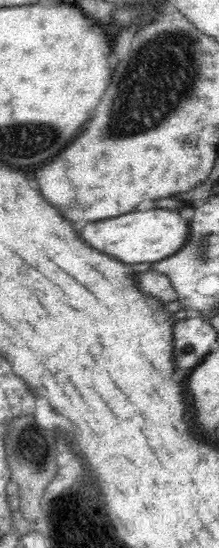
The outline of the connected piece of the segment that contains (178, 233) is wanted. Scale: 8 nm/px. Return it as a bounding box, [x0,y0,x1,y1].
[81,206,188,265]

